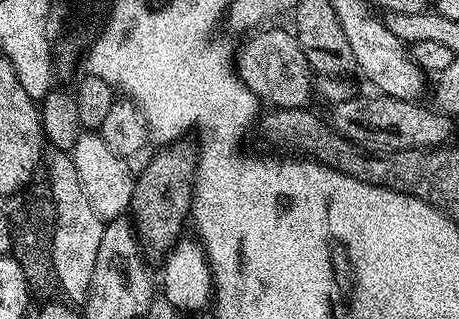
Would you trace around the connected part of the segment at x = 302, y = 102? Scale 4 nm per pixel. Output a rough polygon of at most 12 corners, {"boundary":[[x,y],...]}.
{"boundary":[[256,31],[238,78],[264,105],[306,108],[312,68],[290,31]]}

